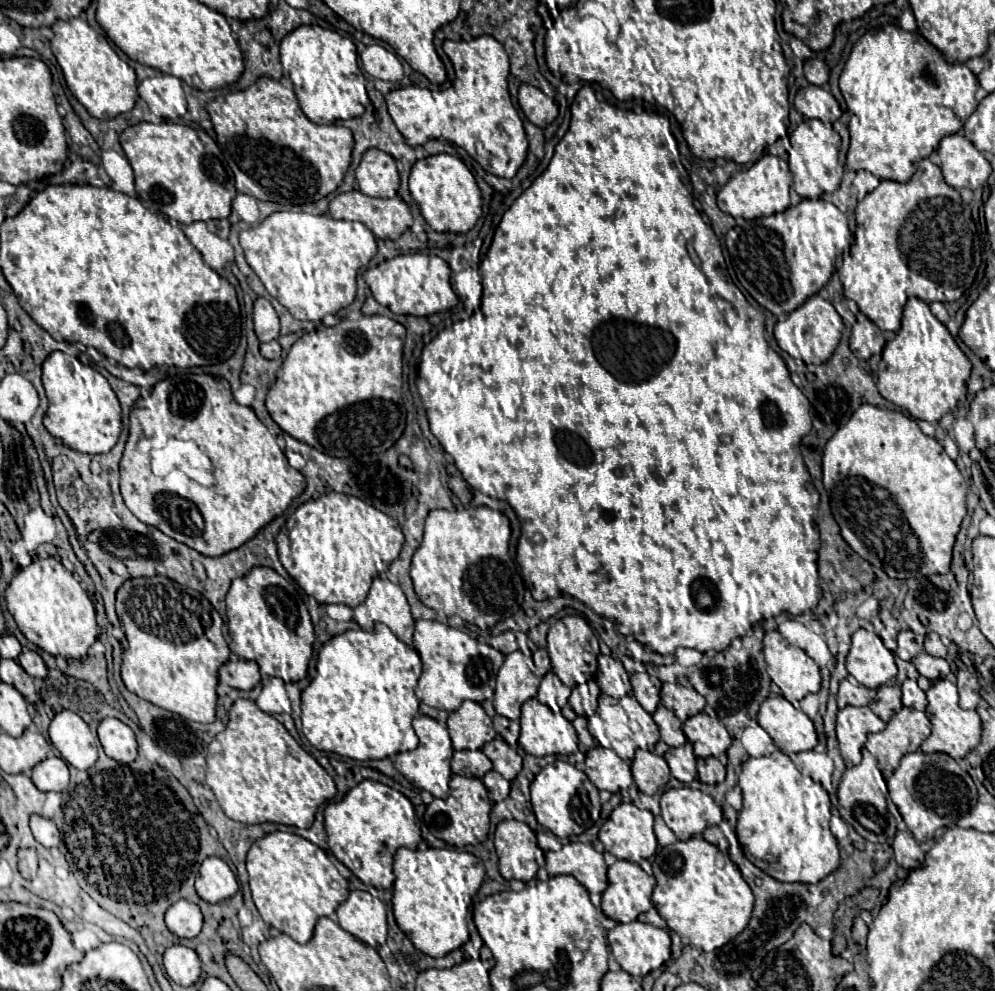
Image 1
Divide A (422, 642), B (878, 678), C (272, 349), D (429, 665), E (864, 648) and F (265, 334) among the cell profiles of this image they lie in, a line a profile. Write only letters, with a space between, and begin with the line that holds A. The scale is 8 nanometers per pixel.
A D
B E
C
F

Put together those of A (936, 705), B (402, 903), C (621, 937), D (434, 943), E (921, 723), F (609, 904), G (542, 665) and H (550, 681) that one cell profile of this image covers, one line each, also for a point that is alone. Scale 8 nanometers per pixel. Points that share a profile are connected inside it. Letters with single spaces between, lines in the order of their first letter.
A
B D
C
E
F
G
H

